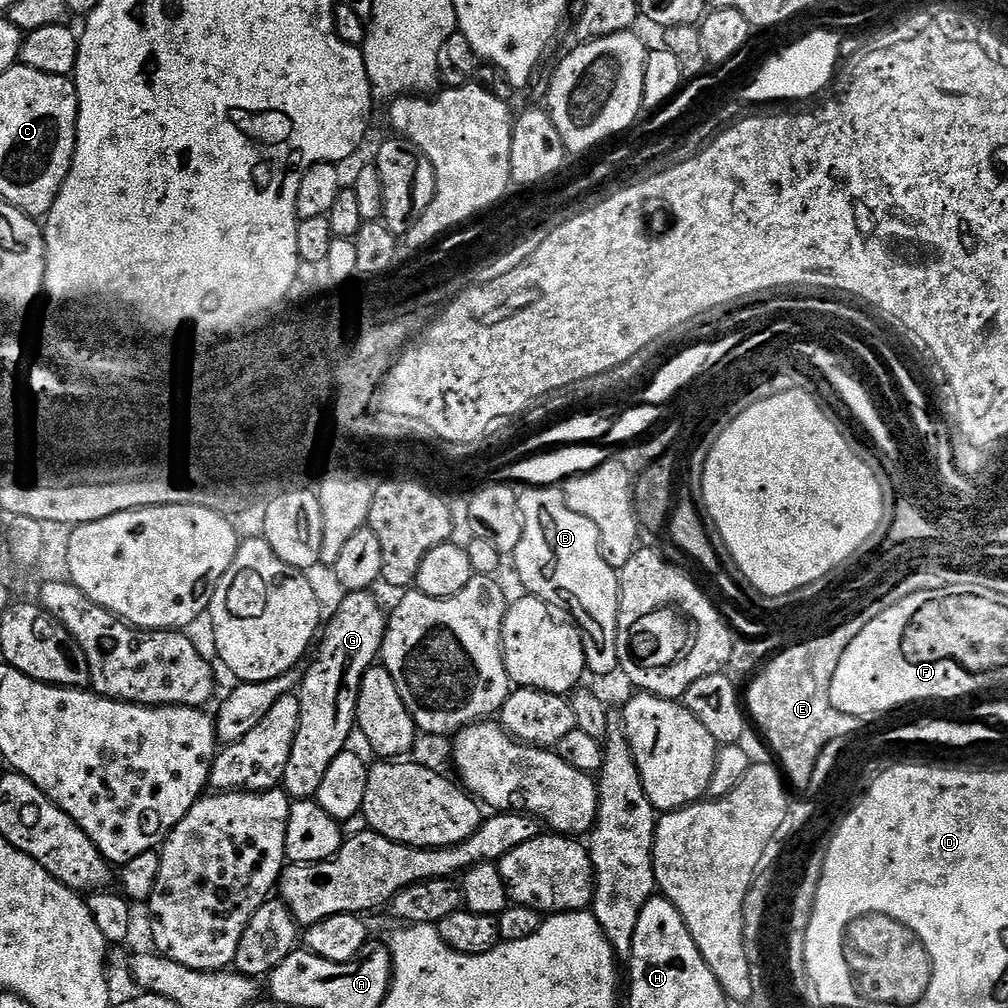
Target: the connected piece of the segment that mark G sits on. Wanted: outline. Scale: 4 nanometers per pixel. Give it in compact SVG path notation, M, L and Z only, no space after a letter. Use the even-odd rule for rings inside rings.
M371 591L350 592L336 608L332 621L327 621L322 639L315 649L316 658L298 684L300 698L300 721L294 746L290 750L290 762L282 787L293 801L311 800L330 762L349 747L348 739L356 728L356 707L362 678L366 670L377 663L384 647L384 632L388 628L386 612L380 609ZM328 628L328 630L327 630ZM324 636L324 641L323 640Z

